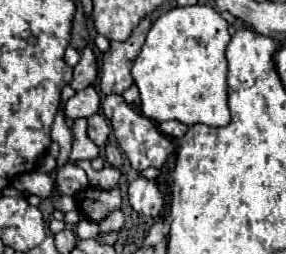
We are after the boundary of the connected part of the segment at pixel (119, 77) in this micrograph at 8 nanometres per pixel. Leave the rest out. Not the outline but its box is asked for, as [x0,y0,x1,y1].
[100,19,150,95]

